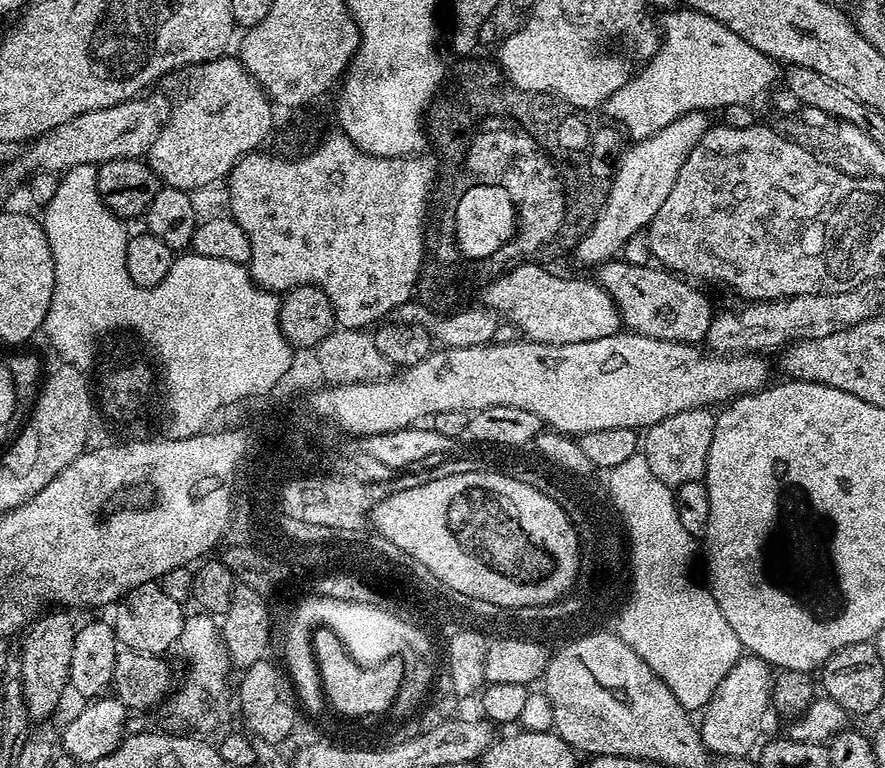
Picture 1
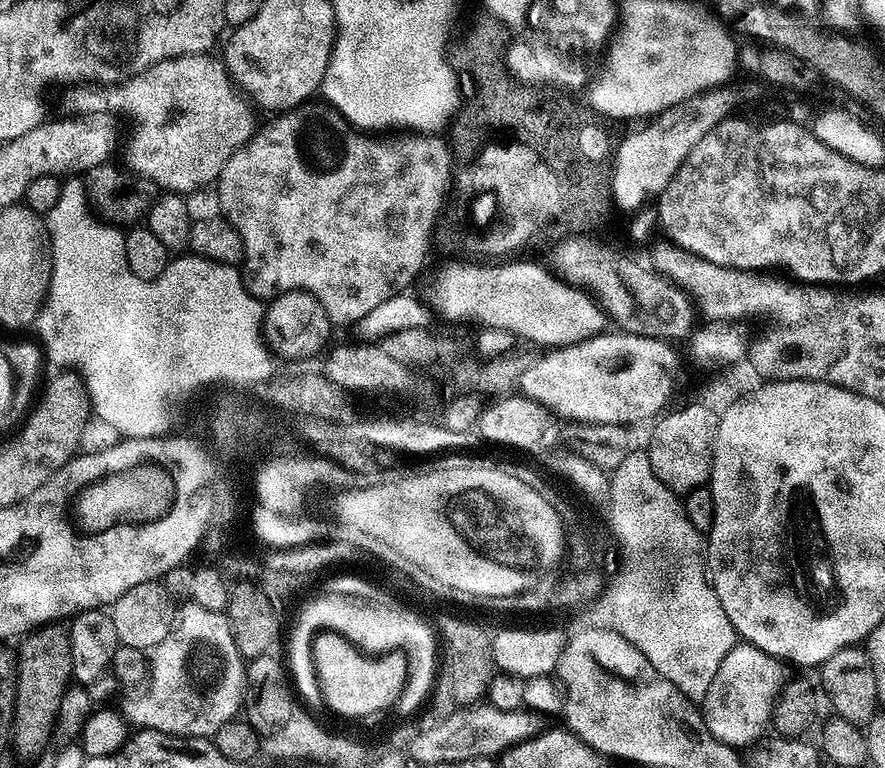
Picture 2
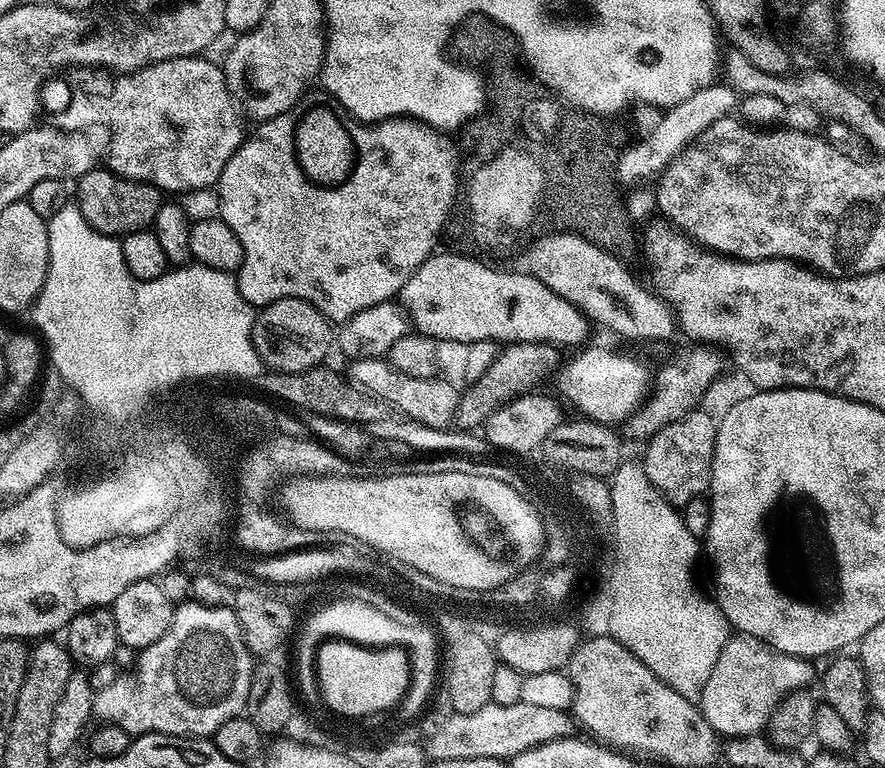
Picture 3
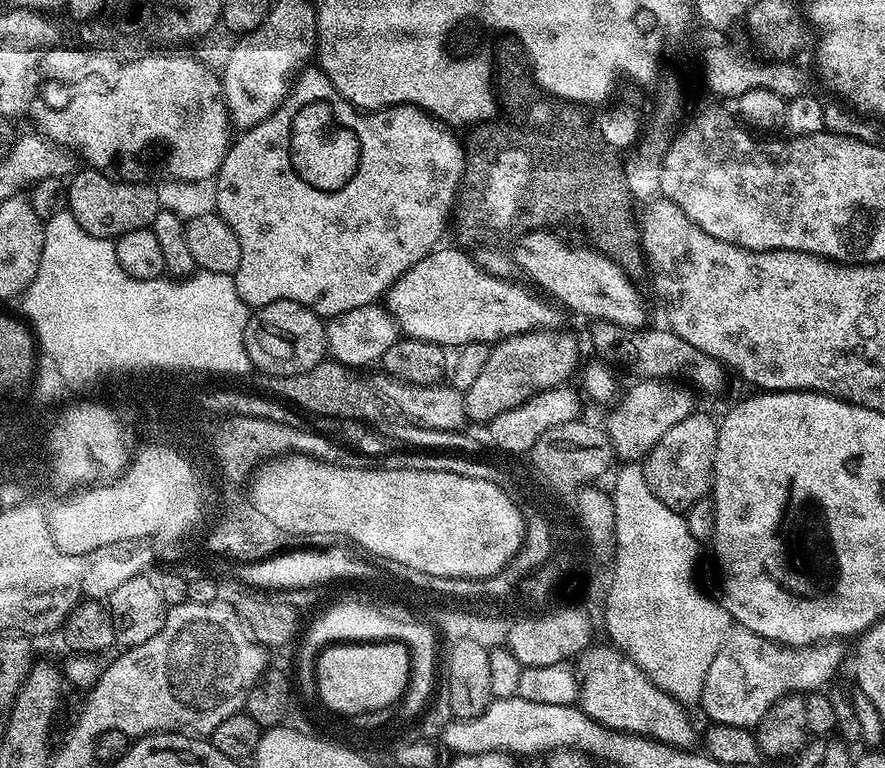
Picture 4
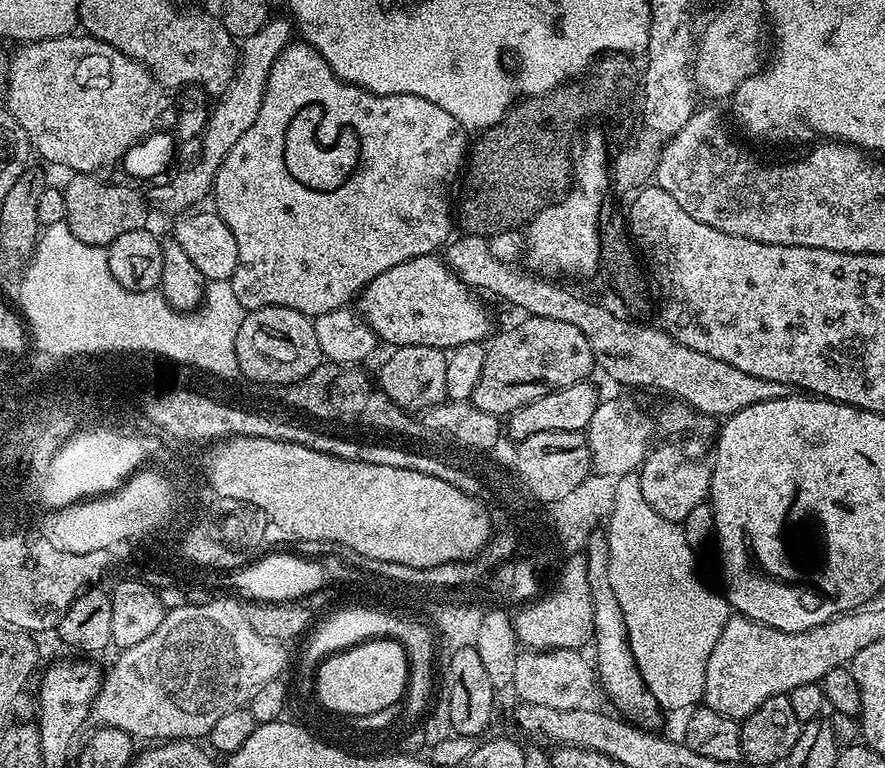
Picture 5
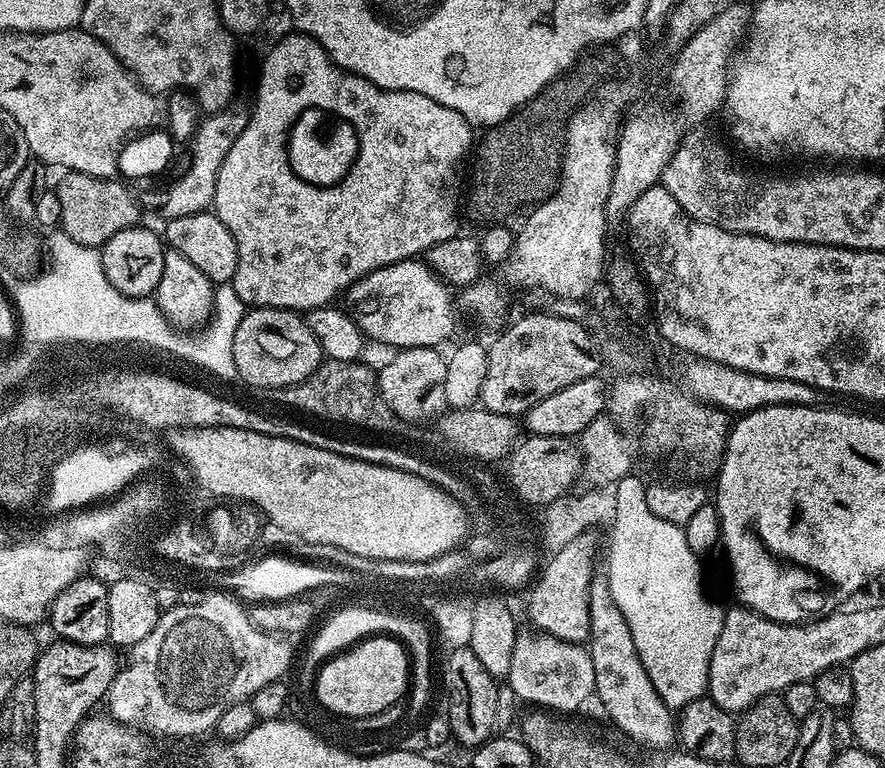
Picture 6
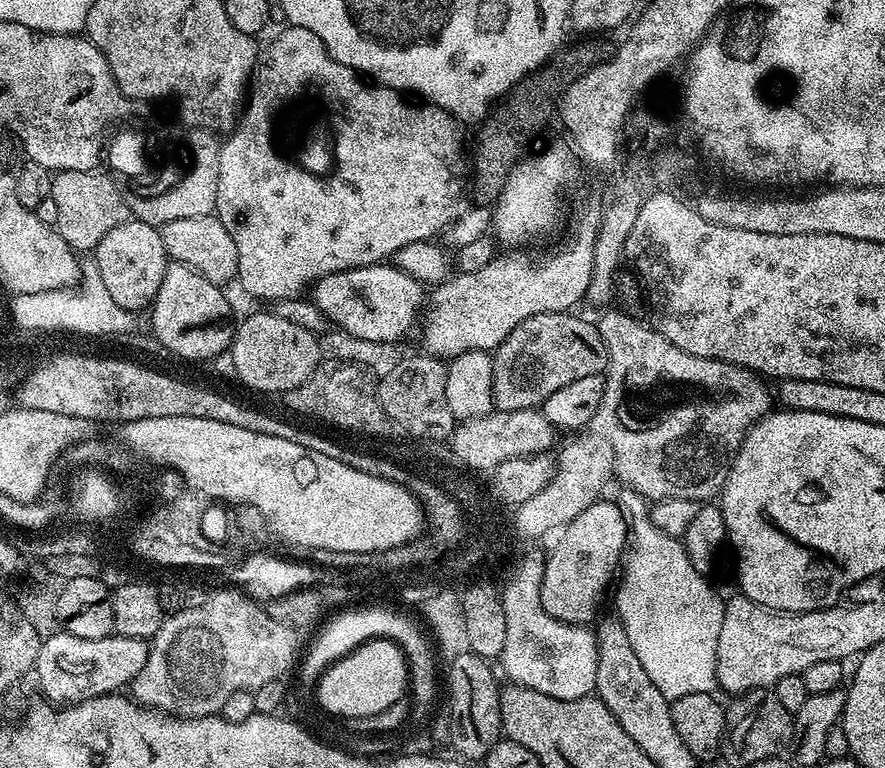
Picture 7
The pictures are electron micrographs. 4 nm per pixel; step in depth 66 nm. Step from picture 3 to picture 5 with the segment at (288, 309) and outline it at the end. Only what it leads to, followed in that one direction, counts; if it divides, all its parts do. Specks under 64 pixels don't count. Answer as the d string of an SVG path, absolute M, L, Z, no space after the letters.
M266 306L253 308L245 315L235 338L235 357L245 381L283 386L293 384L310 374L322 362L313 321L293 308Z

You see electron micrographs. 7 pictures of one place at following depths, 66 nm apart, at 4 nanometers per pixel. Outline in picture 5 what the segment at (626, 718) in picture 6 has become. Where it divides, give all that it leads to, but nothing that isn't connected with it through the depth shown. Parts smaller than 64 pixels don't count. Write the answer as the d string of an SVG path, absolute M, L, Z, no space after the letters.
M610 550L592 552L592 582L590 598L594 610L594 672L598 684L604 687L608 700L615 711L623 719L644 730L656 730L660 724L662 709L657 704L654 694L646 686L638 666L634 662L634 654L630 650L630 642L626 634L626 620L622 618L622 608L618 606L618 594L614 594L614 582L610 582Z

